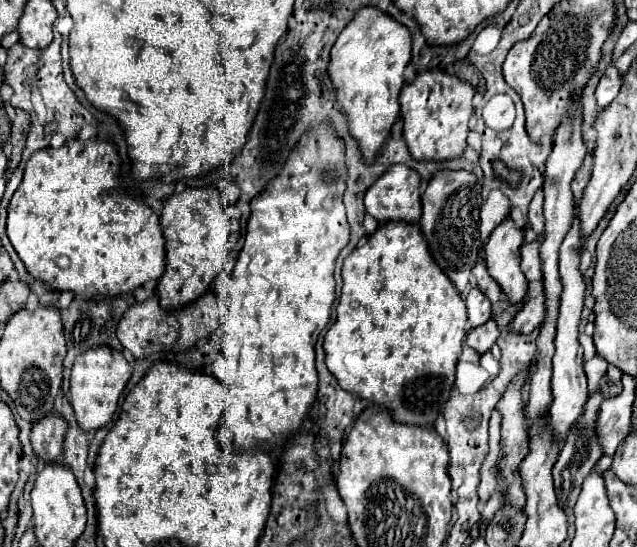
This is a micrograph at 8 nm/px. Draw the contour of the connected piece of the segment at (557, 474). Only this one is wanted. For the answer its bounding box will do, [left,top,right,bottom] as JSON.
[553,377,621,511]

